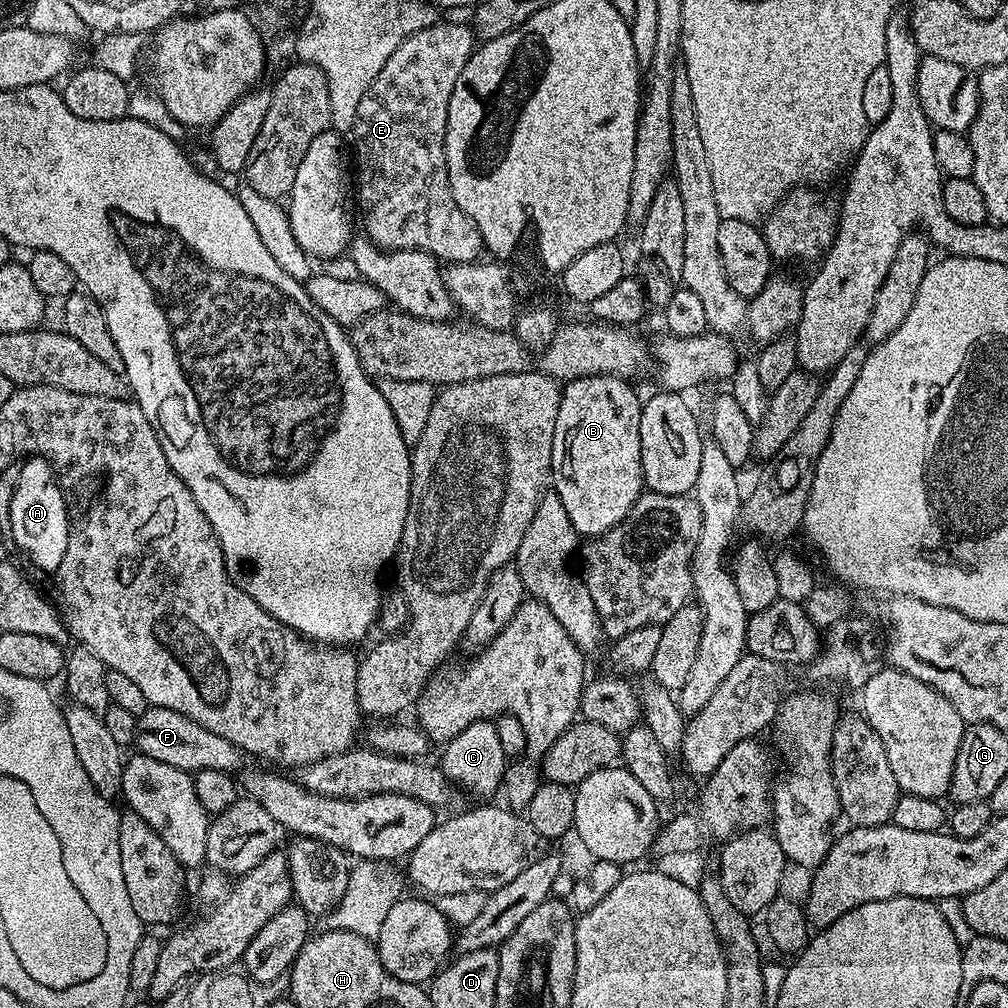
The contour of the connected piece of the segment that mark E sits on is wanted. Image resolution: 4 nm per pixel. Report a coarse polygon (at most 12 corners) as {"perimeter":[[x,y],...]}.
{"perimeter":[[410,34],[350,133],[363,235],[448,264],[486,252],[454,202],[446,114],[478,47]]}

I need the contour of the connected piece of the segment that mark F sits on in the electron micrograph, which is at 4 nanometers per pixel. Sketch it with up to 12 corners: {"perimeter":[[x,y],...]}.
{"perimeter":[[165,708],[138,718],[134,748],[193,774],[241,767],[222,734]]}

